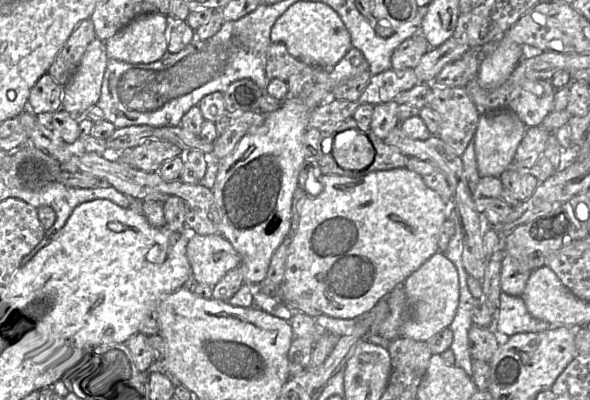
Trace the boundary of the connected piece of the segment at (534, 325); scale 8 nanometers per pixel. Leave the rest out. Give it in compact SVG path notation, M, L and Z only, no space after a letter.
M501 291L495 330L512 336L522 332L541 332L553 328L550 323L533 317L521 296L511 296Z

